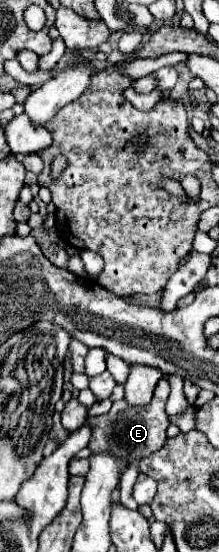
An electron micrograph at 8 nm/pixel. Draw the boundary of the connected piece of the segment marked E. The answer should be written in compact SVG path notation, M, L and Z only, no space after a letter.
M165 378L159 380L153 400L149 402L149 406L145 406L145 410L133 410L129 408L129 404L125 400L113 402L113 408L97 418L91 418L89 422L93 422L93 438L89 442L91 452L101 452L101 450L109 450L113 454L117 454L119 458L125 458L127 462L133 462L137 458L143 458L155 450L159 450L167 436L165 430L169 426L169 418L165 414L165 402L169 396L169 382Z

